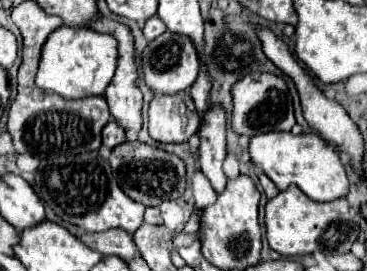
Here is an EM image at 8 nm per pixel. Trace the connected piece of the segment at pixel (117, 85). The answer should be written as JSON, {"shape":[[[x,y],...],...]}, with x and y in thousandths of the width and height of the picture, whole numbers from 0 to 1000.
{"shape":[[[264,66],[259,89],[248,89],[248,111],[259,118],[281,118],[281,125],[302,125],[319,140],[324,155],[324,229],[319,229],[319,266],[302,295],[302,310],[292,317],[292,339],[286,339],[286,362],[292,362],[292,384],[297,384],[297,413],[308,428],[308,443],[341,480],[362,480],[362,487],[379,487],[384,480],[384,332],[373,325],[373,244],[368,244],[368,185],[362,185],[362,133],[351,118],[346,96],[335,96],[330,81],[313,81],[313,74],[297,74],[297,66]]]}

